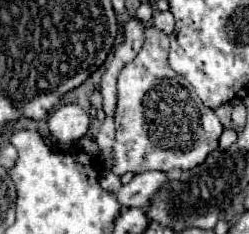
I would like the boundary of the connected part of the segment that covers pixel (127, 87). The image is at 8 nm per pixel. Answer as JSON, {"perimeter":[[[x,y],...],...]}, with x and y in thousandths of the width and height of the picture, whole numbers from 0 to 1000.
{"perimeter":[[[627,115],[586,124],[586,175],[530,269],[474,329],[474,457],[466,457],[466,611],[450,688],[410,679],[418,714],[458,748],[771,722],[876,628],[892,526],[867,483],[827,457],[763,355],[707,321],[675,278],[675,150]]]}

